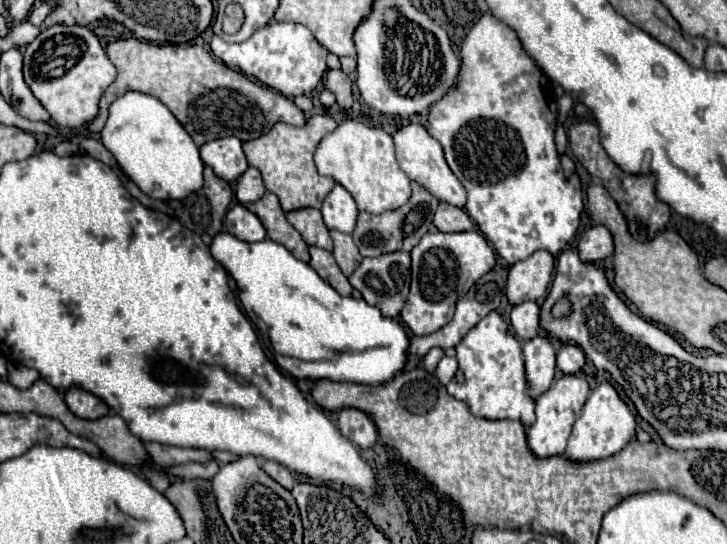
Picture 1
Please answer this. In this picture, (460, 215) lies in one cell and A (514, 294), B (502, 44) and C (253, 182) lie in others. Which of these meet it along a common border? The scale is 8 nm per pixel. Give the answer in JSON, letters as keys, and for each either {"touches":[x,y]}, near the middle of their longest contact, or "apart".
{"A":"apart","B":{"touches":[470,217]},"C":"apart"}

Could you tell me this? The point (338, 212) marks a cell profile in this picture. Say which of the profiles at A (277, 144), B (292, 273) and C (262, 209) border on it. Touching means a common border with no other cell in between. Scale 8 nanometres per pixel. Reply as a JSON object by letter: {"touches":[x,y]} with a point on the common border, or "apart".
{"A":{"touches":[327,195]},"B":"apart","C":"apart"}

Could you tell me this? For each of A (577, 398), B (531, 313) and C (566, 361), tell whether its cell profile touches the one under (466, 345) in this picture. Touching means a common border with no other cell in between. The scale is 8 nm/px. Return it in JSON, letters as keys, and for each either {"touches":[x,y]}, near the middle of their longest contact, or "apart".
{"A":{"touches":[534,413]},"B":{"touches":[515,333]},"C":"apart"}

